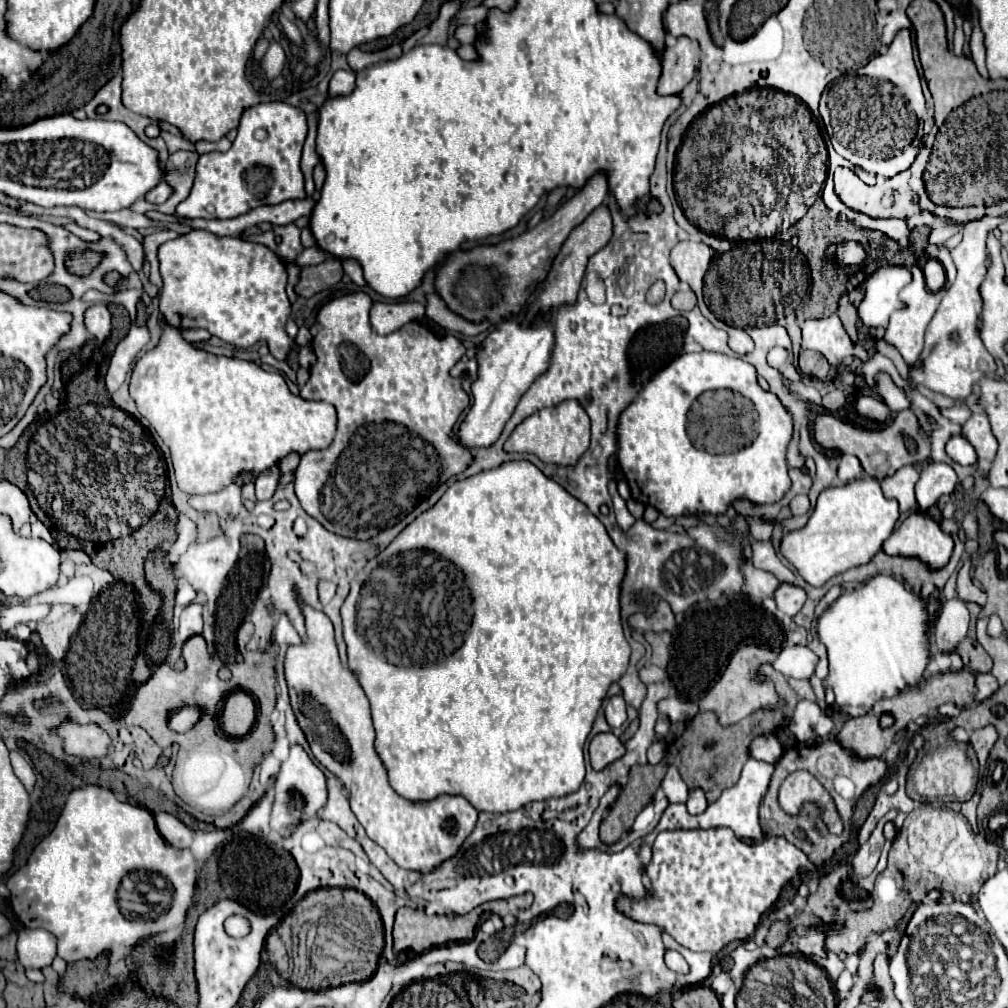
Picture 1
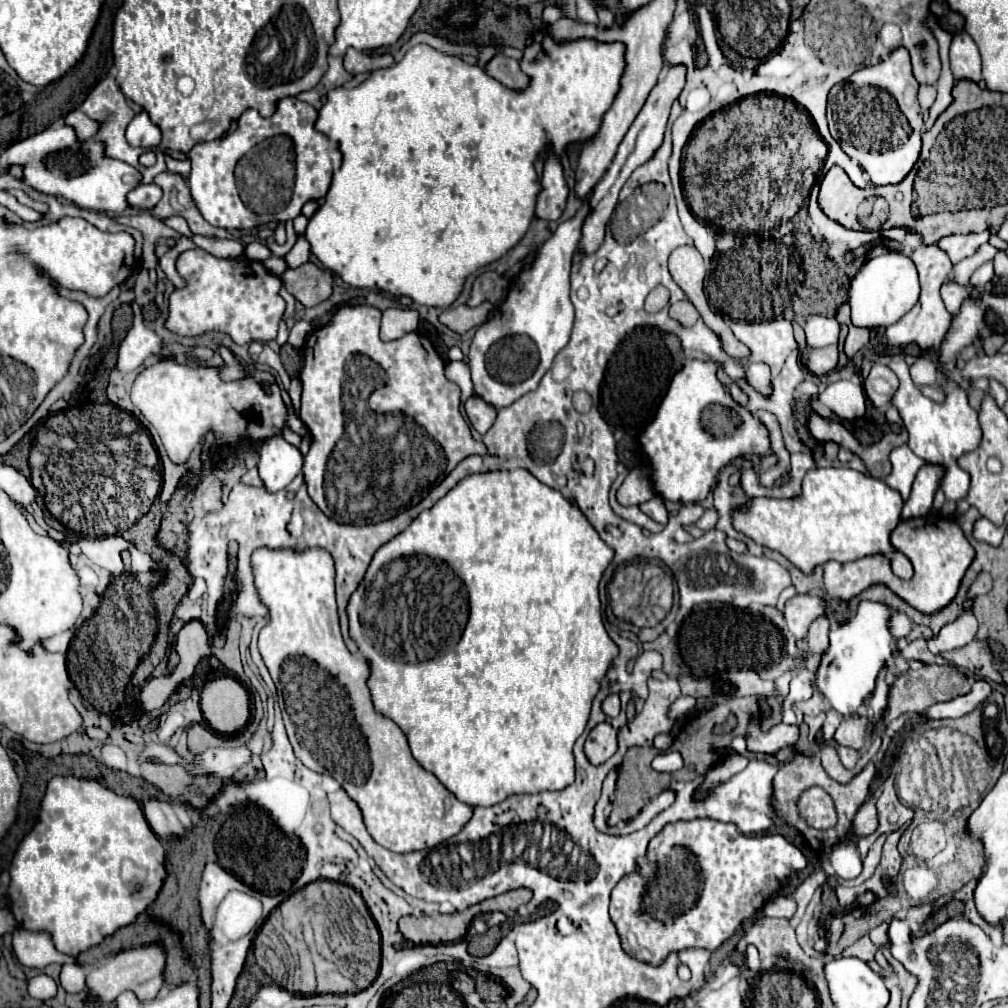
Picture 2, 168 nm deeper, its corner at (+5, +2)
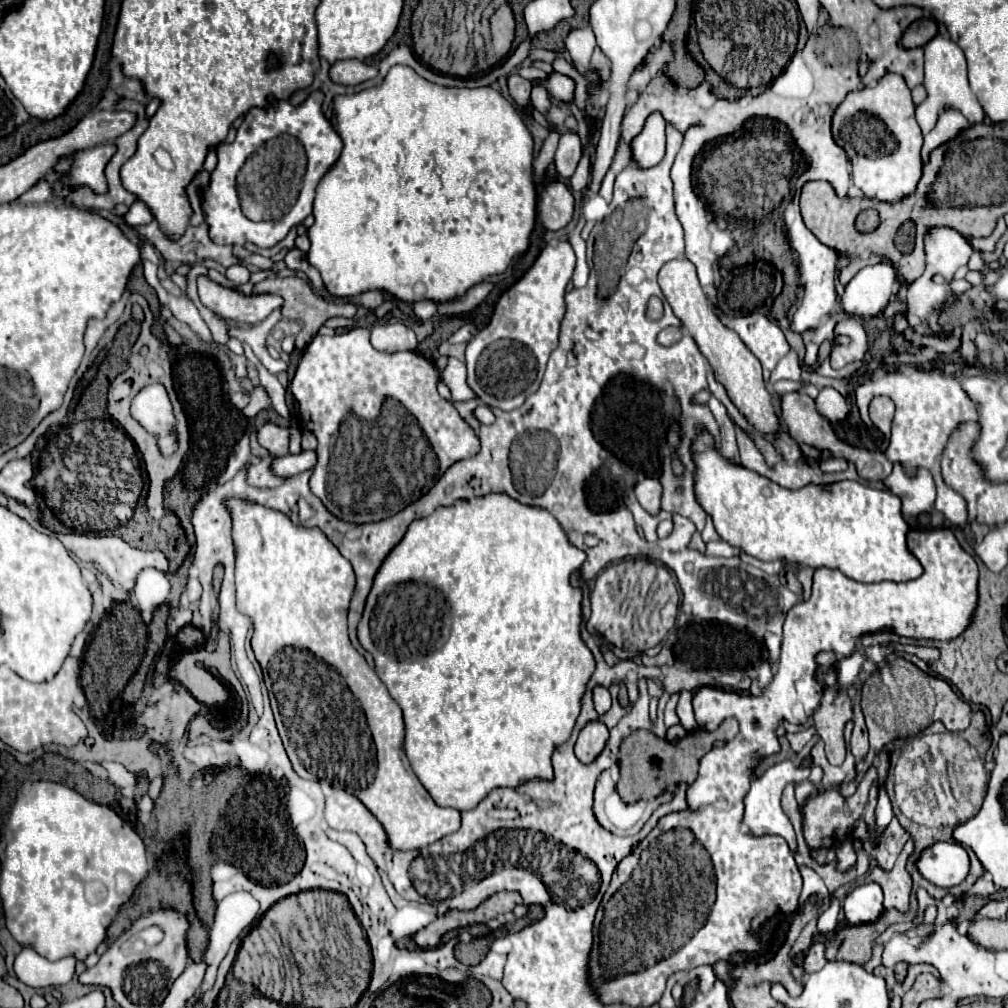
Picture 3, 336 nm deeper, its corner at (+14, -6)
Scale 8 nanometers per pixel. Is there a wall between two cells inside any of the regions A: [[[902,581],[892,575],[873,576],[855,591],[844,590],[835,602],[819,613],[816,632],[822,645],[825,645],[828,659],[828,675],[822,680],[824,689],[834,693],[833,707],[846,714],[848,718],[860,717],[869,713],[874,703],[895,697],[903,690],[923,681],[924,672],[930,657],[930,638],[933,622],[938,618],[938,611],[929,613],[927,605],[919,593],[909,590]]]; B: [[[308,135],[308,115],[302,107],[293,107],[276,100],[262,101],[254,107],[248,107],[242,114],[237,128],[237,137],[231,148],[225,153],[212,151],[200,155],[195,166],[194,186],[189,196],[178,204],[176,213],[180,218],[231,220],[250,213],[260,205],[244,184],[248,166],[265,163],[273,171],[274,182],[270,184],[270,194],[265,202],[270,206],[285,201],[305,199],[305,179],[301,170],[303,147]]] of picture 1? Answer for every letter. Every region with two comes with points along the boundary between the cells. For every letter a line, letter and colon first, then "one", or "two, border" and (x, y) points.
A: one
B: one

